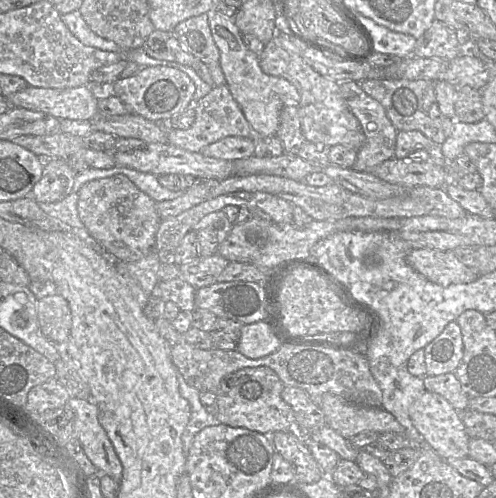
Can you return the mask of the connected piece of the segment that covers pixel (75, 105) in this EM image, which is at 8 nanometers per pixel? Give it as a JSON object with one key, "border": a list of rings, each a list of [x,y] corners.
{"border":[[[28,86],[6,98],[13,108],[43,112],[59,120],[90,121],[99,115],[98,99],[89,86],[66,89]]]}

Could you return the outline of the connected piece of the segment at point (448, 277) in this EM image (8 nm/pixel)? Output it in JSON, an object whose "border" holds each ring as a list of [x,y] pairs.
{"border":[[[412,249],[406,255],[406,261],[426,279],[441,286],[470,283],[480,277],[459,261],[453,251]]]}

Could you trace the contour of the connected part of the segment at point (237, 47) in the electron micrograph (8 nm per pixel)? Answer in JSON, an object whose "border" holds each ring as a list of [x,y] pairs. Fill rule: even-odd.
{"border":[[[216,12],[207,14],[213,40],[220,52],[219,64],[232,96],[257,136],[275,136],[283,109],[287,106],[298,107],[298,91],[288,80],[262,71],[260,58],[244,44],[242,34],[233,19]]]}

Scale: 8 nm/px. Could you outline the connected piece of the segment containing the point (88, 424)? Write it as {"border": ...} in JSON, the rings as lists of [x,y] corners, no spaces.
{"border":[[[70,398],[66,405],[74,412],[74,430],[83,450],[100,474],[121,481],[123,466],[106,431],[101,426],[99,408],[93,402]]]}

